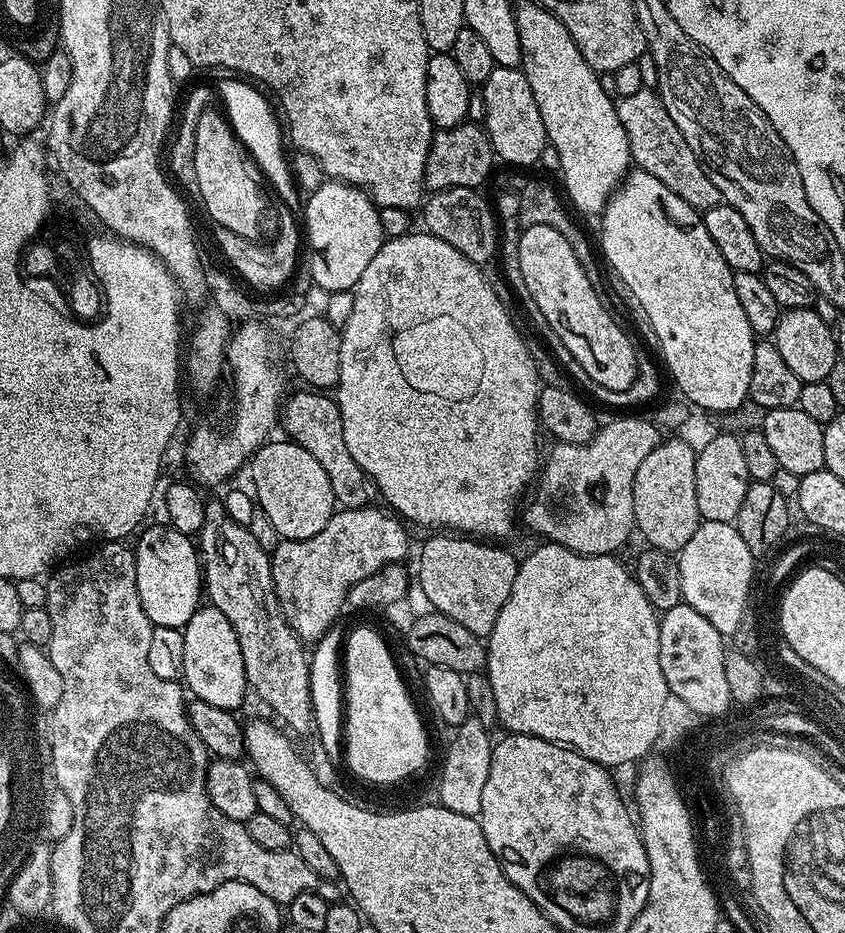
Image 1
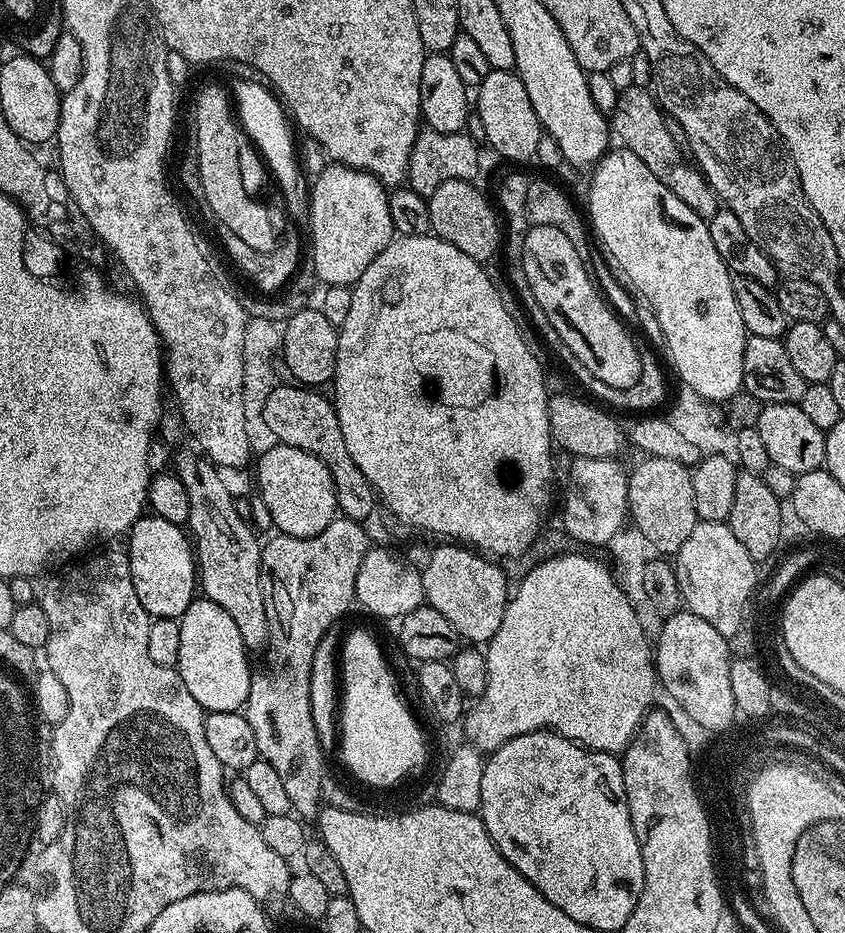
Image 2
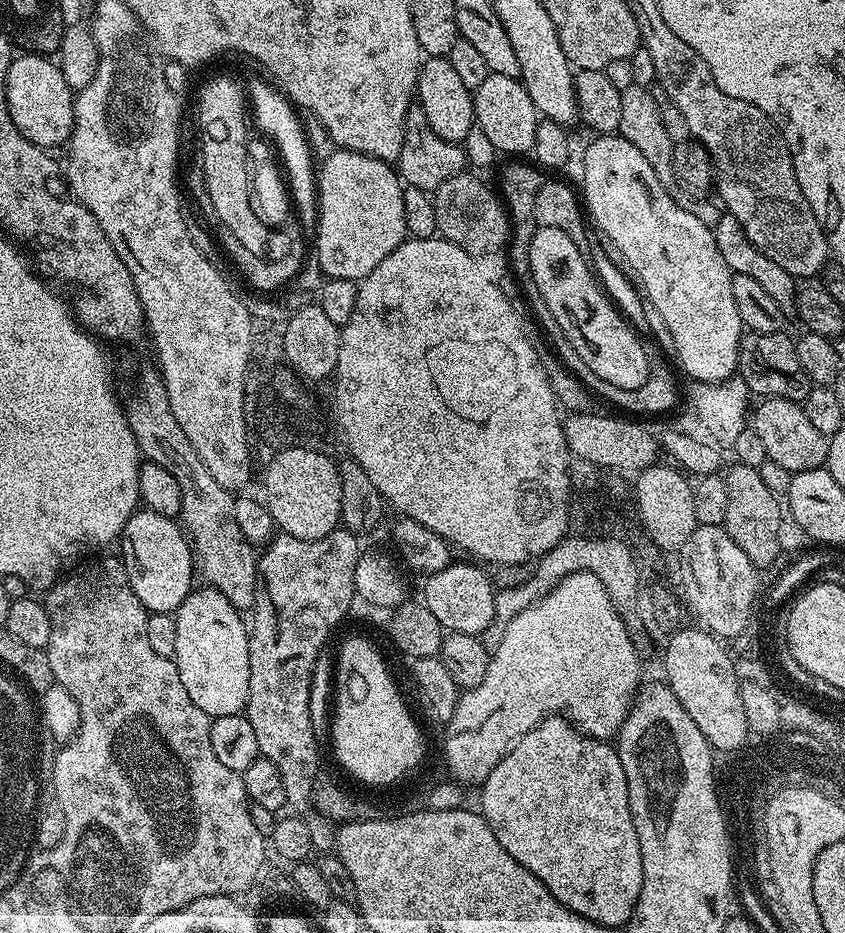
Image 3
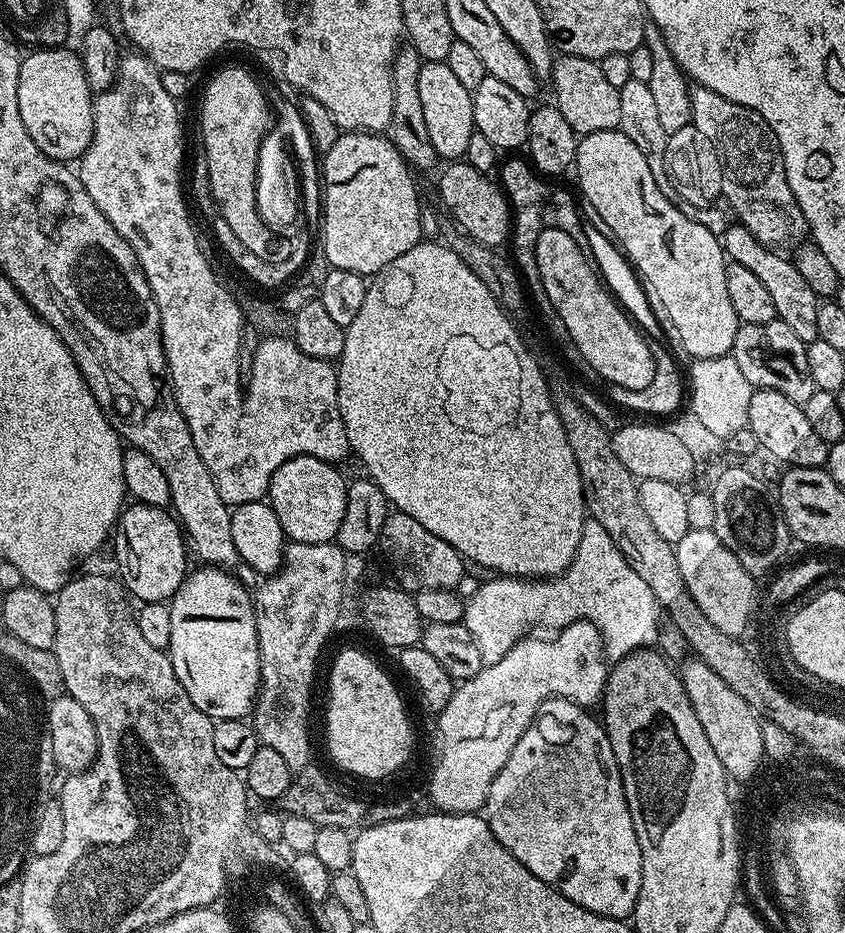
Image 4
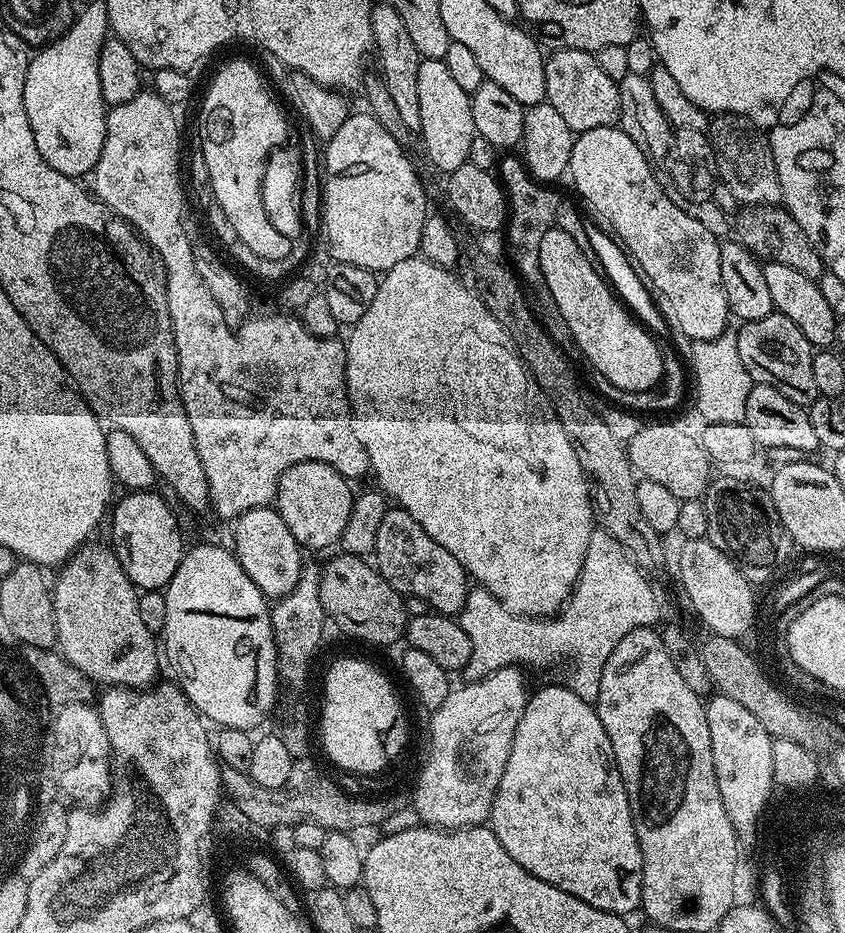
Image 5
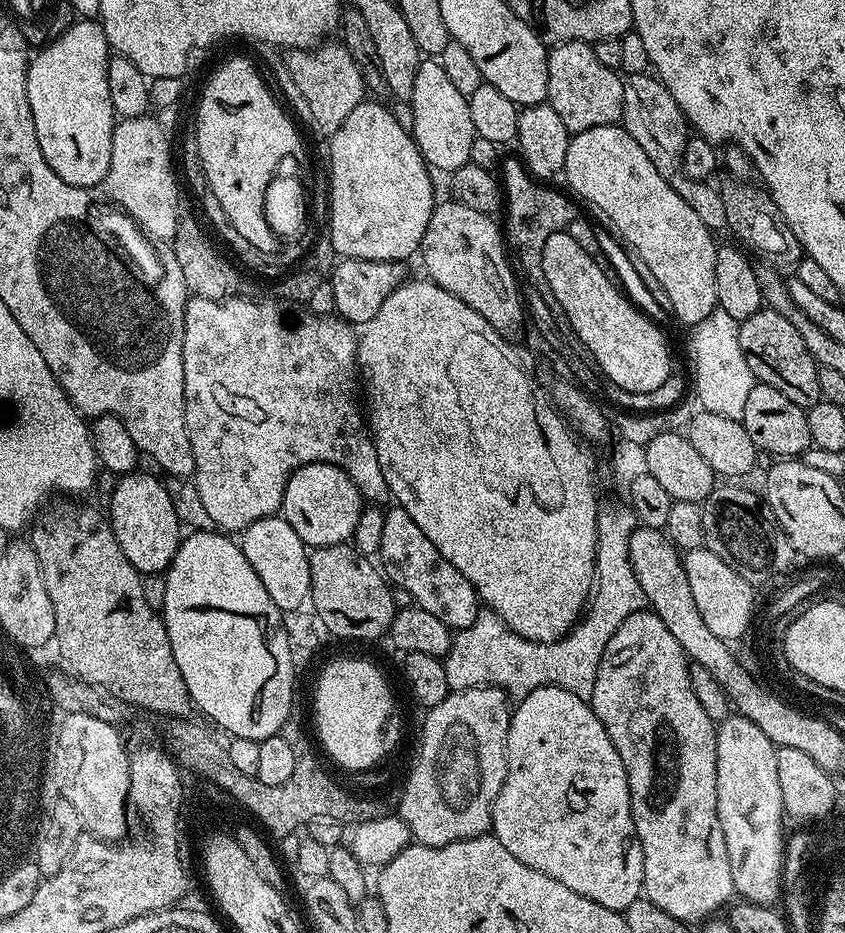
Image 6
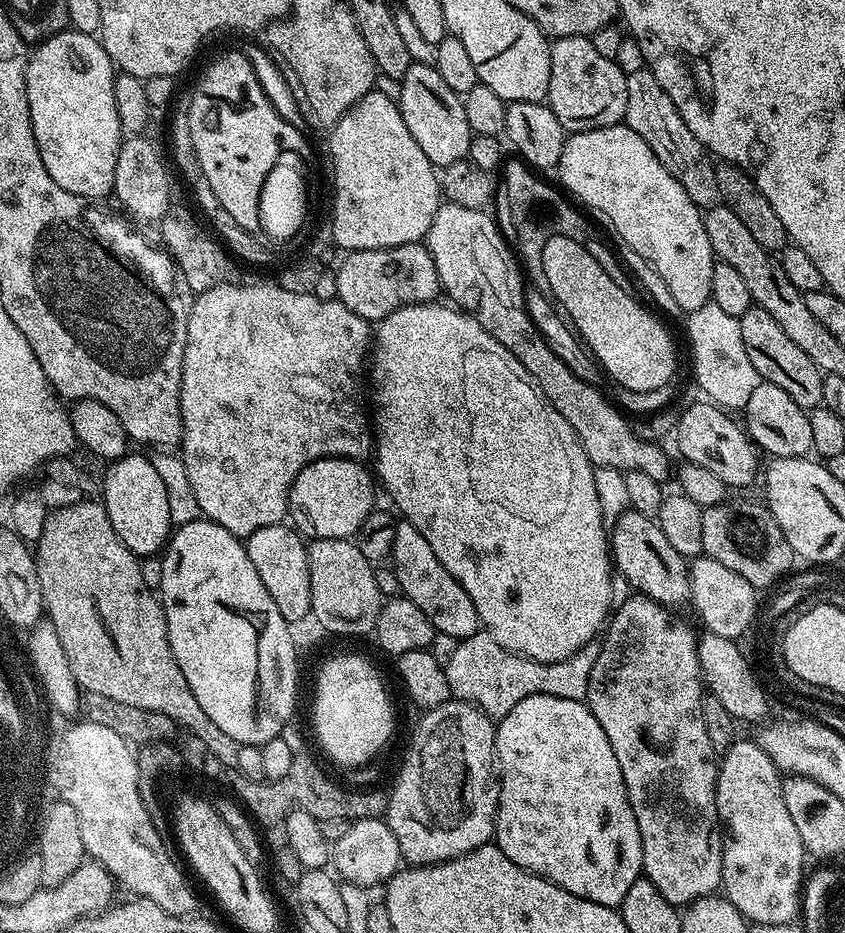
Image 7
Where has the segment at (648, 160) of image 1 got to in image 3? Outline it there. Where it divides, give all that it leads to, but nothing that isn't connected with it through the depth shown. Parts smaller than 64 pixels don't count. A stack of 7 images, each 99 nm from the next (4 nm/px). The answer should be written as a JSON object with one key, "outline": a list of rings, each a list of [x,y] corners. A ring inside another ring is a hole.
{"outline":[[[632,84],[621,91],[622,122],[618,129],[619,135],[624,136],[626,142],[630,142],[630,146],[636,147],[645,156],[646,162],[650,162],[650,166],[654,166],[654,174],[658,174],[658,182],[662,182],[662,186],[670,194],[670,198],[674,198],[674,202],[678,202],[678,206],[682,206],[682,210],[690,210],[690,214],[694,214],[694,218],[698,218],[698,222],[715,229],[716,223],[720,221],[722,215],[721,205],[719,203],[711,204],[711,199],[708,198],[696,199],[686,190],[677,187],[671,166],[674,137],[672,138],[668,133],[668,128],[664,125],[664,116],[660,113],[660,104],[651,96],[652,94],[649,89],[637,84]]]}

